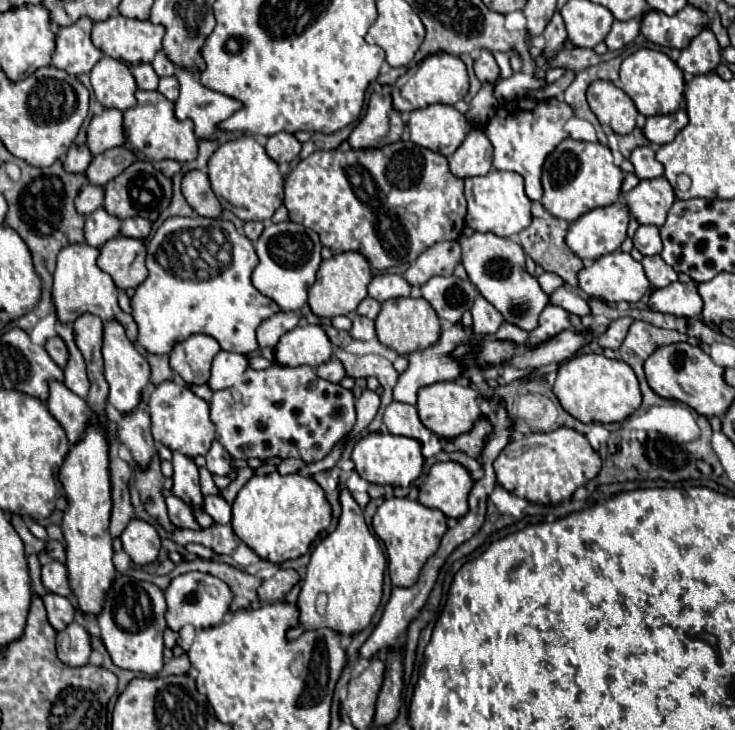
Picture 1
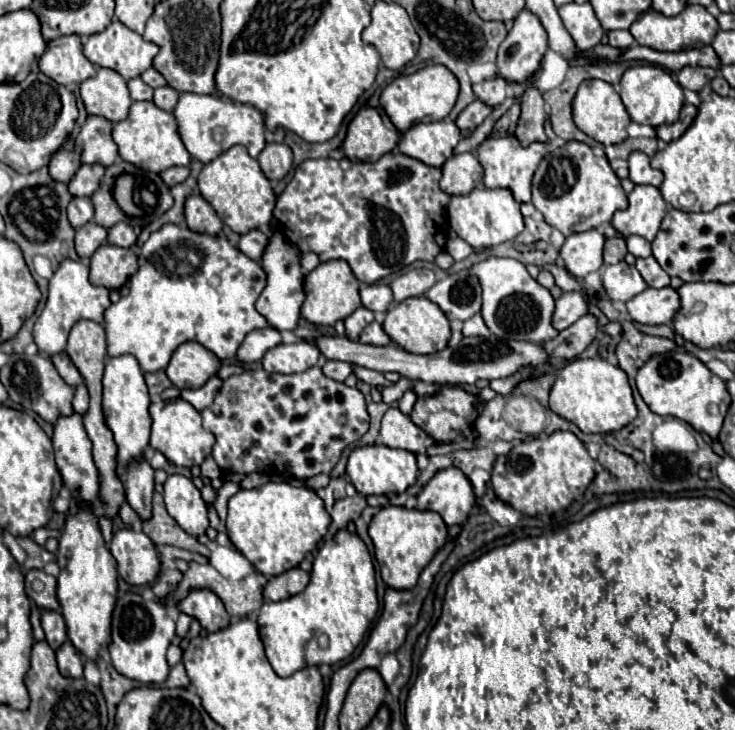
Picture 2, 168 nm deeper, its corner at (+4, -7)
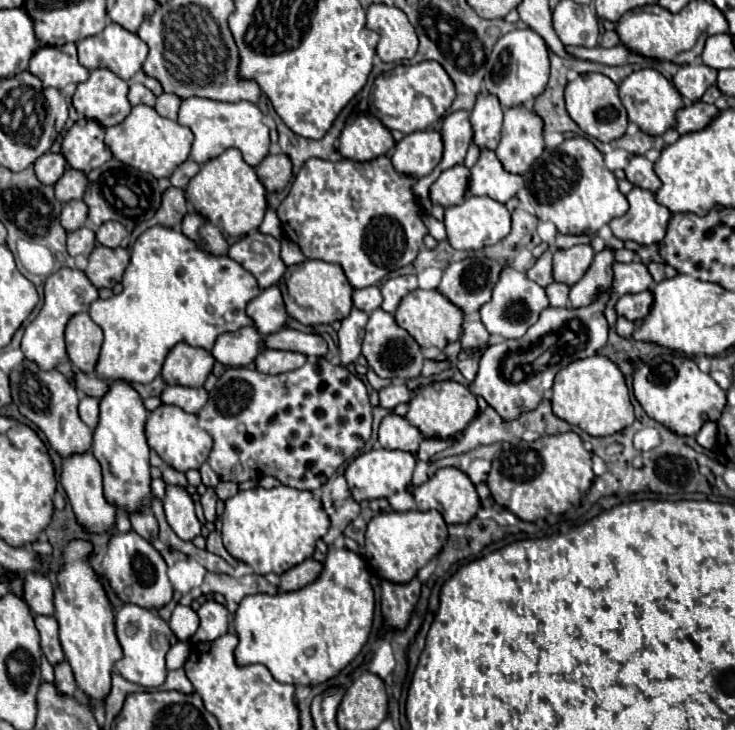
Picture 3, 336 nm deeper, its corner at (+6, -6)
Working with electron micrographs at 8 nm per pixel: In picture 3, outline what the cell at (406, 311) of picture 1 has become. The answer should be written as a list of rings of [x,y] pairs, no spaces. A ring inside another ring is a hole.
[[[414,290],[414,292],[406,294],[402,298],[394,318],[400,328],[404,328],[406,332],[410,332],[410,336],[414,336],[414,340],[418,342],[420,348],[434,346],[438,350],[444,350],[444,346],[450,342],[456,342],[462,332],[462,312],[456,306],[452,306],[436,290]]]

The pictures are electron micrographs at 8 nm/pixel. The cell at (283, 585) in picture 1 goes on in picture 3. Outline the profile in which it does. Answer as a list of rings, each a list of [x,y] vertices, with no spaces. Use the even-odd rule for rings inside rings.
[[[308,558],[308,560],[304,560],[302,564],[298,564],[298,566],[290,568],[290,570],[286,570],[284,574],[280,574],[278,590],[280,590],[280,592],[300,590],[300,588],[304,588],[306,584],[314,582],[314,580],[318,578],[320,570],[322,570],[322,564],[316,562],[316,560],[312,560],[312,558]]]

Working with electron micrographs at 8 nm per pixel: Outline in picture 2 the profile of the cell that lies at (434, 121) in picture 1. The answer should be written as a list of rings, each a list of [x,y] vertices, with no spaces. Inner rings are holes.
[[[452,119],[436,123],[418,123],[408,129],[398,147],[404,155],[418,159],[430,167],[442,167],[460,141],[460,131]]]

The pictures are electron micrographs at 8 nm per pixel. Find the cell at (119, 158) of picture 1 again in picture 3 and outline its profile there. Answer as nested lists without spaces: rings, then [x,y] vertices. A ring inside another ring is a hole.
[[[68,168],[62,178],[56,182],[56,198],[60,202],[70,202],[70,200],[78,200],[84,196],[88,186],[88,176],[84,172],[78,172],[74,168]]]

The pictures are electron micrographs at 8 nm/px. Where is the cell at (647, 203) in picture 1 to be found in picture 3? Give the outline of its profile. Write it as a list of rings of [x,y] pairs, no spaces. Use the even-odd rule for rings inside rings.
[[[632,188],[628,194],[628,212],[610,220],[610,228],[620,240],[634,240],[642,246],[656,244],[666,234],[670,210],[656,202],[654,194],[644,188]]]

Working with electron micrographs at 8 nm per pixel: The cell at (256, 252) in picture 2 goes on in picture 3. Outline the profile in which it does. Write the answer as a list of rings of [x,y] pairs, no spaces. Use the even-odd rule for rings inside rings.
[[[258,230],[250,232],[234,246],[230,246],[228,256],[252,272],[262,290],[278,284],[286,272],[286,266],[280,260],[280,242],[272,236],[264,236]]]

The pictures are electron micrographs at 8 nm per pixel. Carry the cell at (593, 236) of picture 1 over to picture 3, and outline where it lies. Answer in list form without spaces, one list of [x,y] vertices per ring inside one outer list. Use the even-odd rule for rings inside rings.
[[[578,244],[568,250],[554,252],[554,280],[564,282],[568,286],[576,284],[586,268],[590,268],[590,260],[594,260],[594,250],[590,244]]]

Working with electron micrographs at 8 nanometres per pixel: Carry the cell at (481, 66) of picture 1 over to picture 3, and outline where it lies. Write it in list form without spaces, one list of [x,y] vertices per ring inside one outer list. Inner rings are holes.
[[[478,94],[478,100],[470,112],[474,128],[474,144],[480,148],[496,150],[502,130],[502,106],[490,94]]]

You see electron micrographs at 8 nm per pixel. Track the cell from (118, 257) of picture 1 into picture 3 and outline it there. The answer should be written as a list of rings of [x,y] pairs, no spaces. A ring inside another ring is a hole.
[[[96,246],[88,258],[88,268],[84,270],[84,274],[96,288],[112,288],[122,280],[122,274],[128,264],[128,250]]]

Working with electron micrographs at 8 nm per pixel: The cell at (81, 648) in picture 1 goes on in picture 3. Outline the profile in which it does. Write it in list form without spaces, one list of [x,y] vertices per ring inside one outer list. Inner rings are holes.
[[[62,660],[62,662],[58,662],[58,664],[54,666],[54,672],[56,672],[54,684],[56,684],[58,692],[72,696],[72,694],[76,692],[76,680],[74,680],[74,674],[72,674],[70,664],[68,664],[66,660]]]

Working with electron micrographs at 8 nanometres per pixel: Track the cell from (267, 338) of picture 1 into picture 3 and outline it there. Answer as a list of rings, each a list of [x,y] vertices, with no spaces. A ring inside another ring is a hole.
[[[240,328],[238,332],[222,334],[214,348],[212,356],[224,366],[248,366],[264,348],[264,336],[256,328]]]

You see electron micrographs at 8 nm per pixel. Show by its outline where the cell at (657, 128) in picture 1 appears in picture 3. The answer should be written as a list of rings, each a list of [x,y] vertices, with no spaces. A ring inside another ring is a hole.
[[[702,100],[684,106],[678,110],[676,114],[676,130],[678,134],[688,134],[688,132],[696,132],[702,130],[704,126],[708,126],[708,122],[718,114],[718,108],[714,104],[706,104]]]

